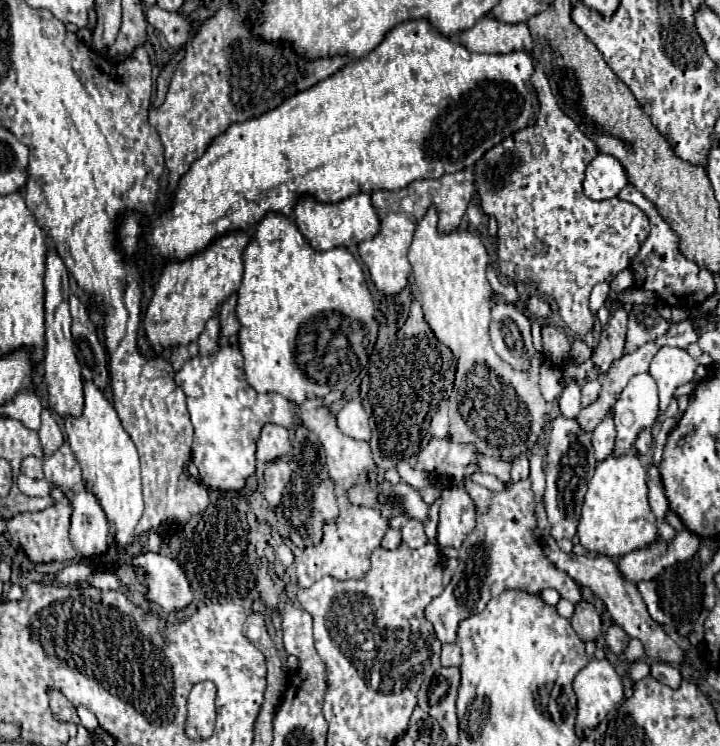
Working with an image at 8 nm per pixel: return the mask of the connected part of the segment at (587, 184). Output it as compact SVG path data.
M597 154L585 170L583 192L591 200L605 200L617 196L627 186L627 174L619 160L609 154Z

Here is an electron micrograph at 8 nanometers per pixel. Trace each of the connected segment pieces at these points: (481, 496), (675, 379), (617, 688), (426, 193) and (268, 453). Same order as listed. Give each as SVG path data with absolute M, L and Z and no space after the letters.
M465 480L463 486L475 500L477 526L459 550L459 568L451 582L445 586L441 596L433 598L425 608L425 616L433 624L437 638L441 642L457 642L459 624L465 618L481 612L491 598L499 596L507 588L519 588L521 592L529 594L539 594L545 588L555 588L561 598L577 604L581 600L579 584L547 560L539 540L533 536L535 506L531 482L513 482L513 486L505 492L491 492L479 484L473 484L471 480Z
M663 346L649 368L649 374L655 378L659 386L659 408L665 412L673 398L673 392L681 386L693 380L697 370L697 362L687 354L683 348L671 348Z
M593 658L575 676L573 686L577 694L577 724L585 728L595 728L625 698L621 676L607 660Z
M461 170L457 174L445 174L439 180L411 182L407 188L397 190L397 192L377 190L371 194L371 202L381 220L381 228L373 240L359 244L359 256L361 256L363 264L369 268L369 276L379 292L383 292L387 296L395 296L407 286L407 278L411 274L407 250L409 250L415 226L423 220L429 207L434 206L438 213L439 232L449 234L449 232L457 230L457 226L465 214L465 208L471 202L473 192L475 192L473 172Z
M277 424L263 426L261 438L257 440L257 460L271 462L289 452L291 452L291 442L289 442L287 428L277 426Z

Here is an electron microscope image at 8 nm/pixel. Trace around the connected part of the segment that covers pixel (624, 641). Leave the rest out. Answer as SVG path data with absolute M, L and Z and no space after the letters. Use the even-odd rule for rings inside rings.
M613 624L613 626L609 626L607 632L605 632L605 642L607 642L607 648L609 648L611 652L621 654L621 652L627 648L627 644L629 644L629 634L625 634L625 630L623 630L621 626Z

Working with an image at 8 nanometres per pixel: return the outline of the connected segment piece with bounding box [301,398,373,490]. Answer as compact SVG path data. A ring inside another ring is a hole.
M319 398L315 400L307 400L301 404L301 420L303 424L313 430L319 436L319 442L323 444L325 456L327 456L327 468L329 468L329 476L333 478L333 482L341 488L351 488L353 484L357 484L361 480L361 474L373 466L373 458L371 458L371 448L367 442L361 440L353 440L349 436L343 436L337 428L337 420L329 414L329 410L321 404Z

